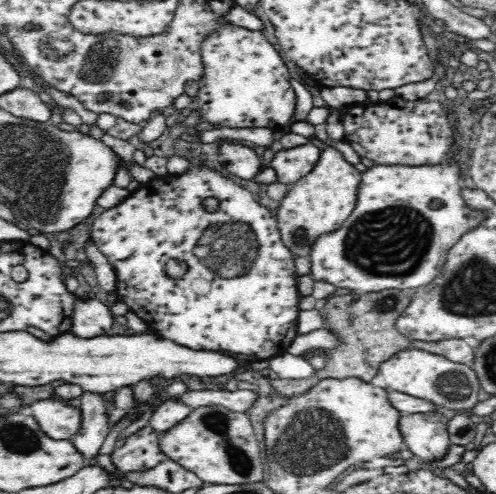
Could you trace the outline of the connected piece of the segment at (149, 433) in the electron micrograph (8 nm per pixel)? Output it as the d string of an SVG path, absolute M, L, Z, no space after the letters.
M150 426L126 437L122 446L115 447L108 454L114 467L122 474L133 472L144 472L154 468L163 460L166 455L158 447L159 432Z

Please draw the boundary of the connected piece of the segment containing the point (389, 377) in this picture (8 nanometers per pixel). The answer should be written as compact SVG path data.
M416 348L403 349L390 360L386 360L378 370L377 376L371 382L374 387L404 392L449 410L462 412L478 404L478 378L470 365L459 364L448 360L442 354L432 354Z

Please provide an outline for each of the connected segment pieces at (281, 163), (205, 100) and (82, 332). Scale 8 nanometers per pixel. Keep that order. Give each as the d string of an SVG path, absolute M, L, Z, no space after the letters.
M311 143L295 148L284 148L274 154L270 167L276 173L276 180L284 184L295 183L313 170L320 152L320 148Z
M226 25L212 33L202 43L201 55L205 73L198 82L200 87L198 99L192 102L191 107L200 110L206 122L230 128L266 126L273 131L290 122L296 110L296 94L290 84L290 78L294 74L289 70L289 63L283 61L283 57L276 52L262 31Z
M100 297L97 299L78 298L75 301L71 331L80 338L102 336L112 328L113 312Z

